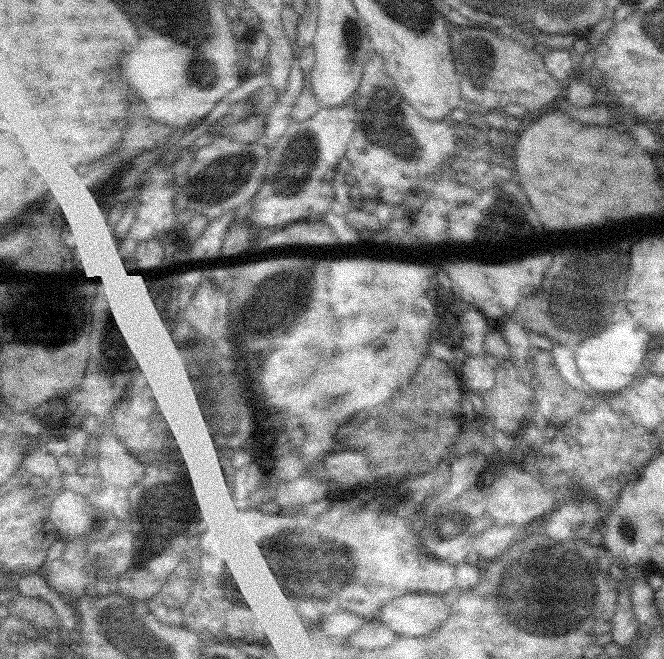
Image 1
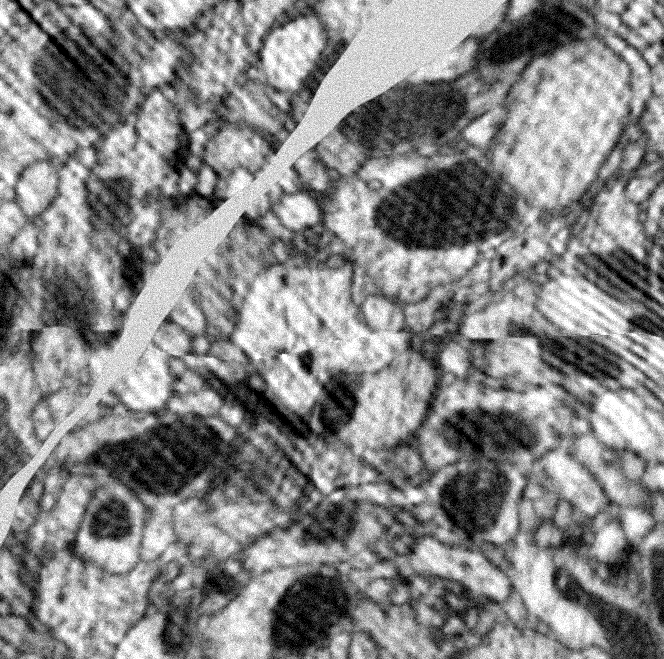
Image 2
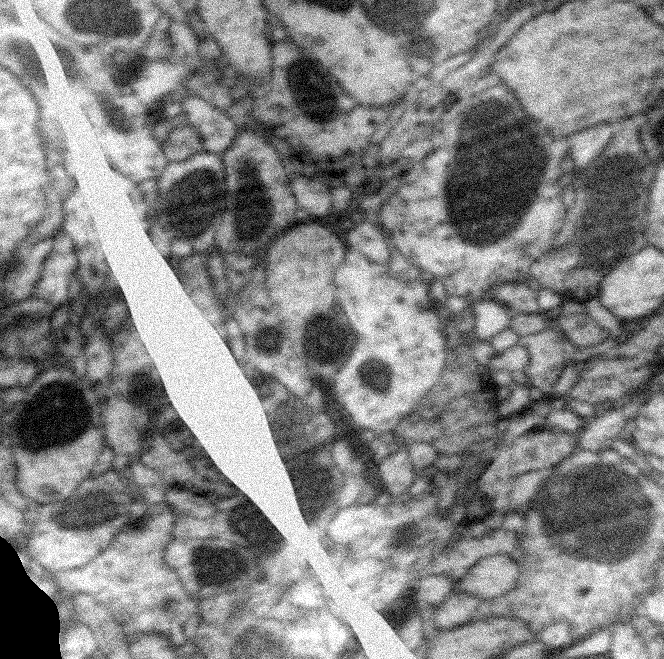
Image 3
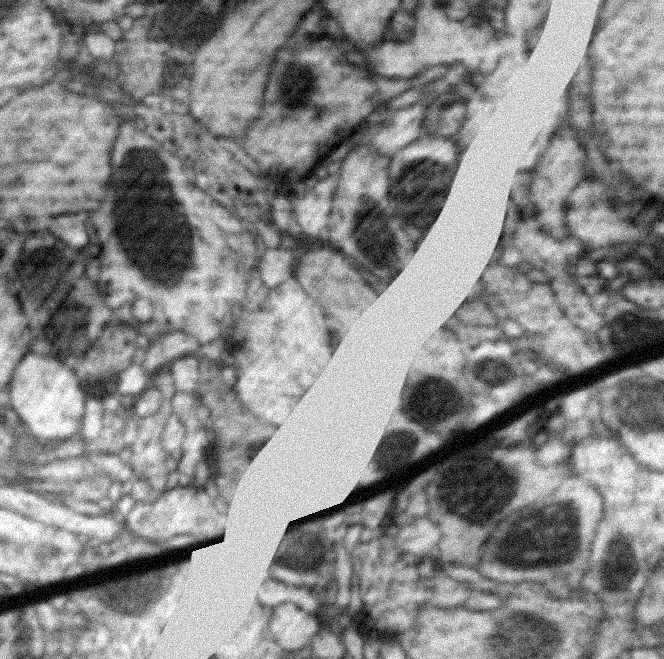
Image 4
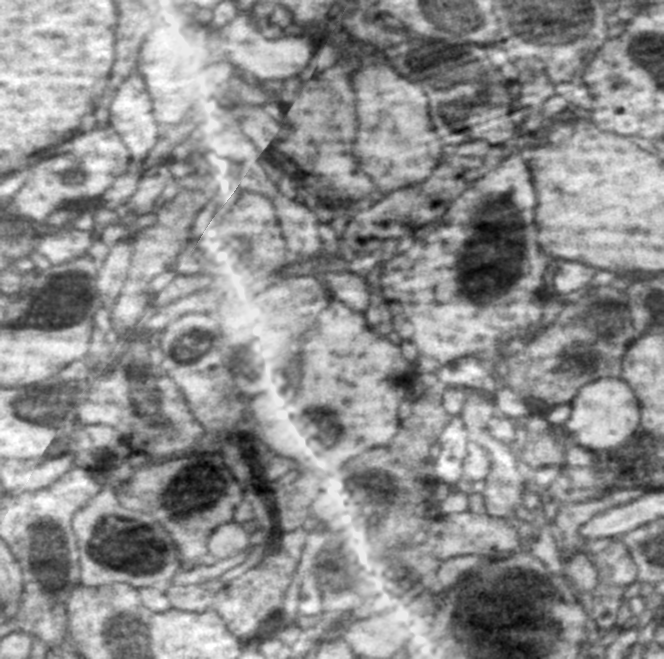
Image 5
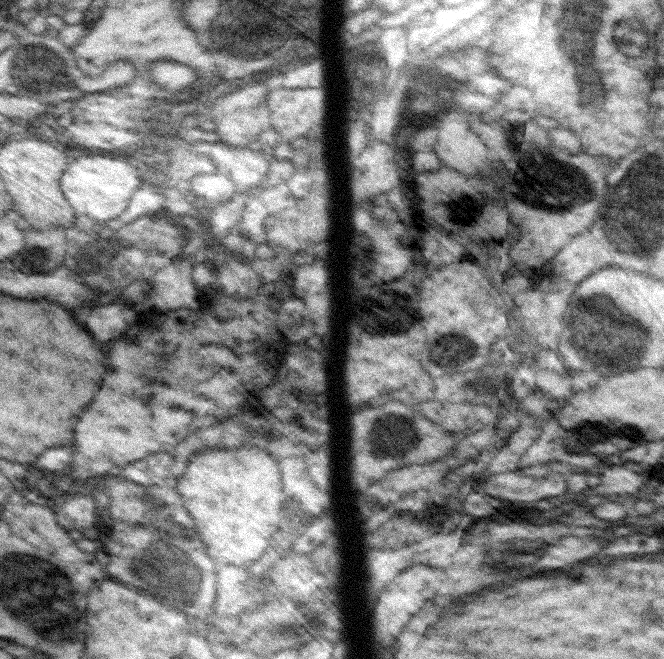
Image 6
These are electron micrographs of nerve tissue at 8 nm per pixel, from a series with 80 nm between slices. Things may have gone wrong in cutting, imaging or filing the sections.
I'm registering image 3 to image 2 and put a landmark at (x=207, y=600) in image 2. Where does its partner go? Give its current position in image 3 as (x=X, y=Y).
(x=95, y=491)

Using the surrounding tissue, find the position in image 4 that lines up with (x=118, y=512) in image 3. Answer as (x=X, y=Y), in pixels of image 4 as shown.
(x=627, y=417)

